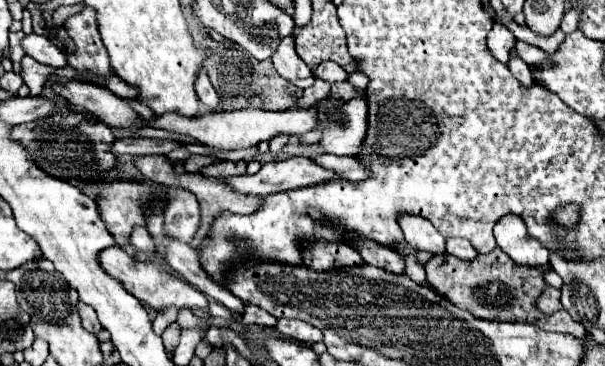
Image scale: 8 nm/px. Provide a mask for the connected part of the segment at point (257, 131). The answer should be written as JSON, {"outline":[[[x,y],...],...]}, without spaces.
{"outline":[[[292,107],[286,111],[264,111],[264,109],[238,109],[238,111],[218,111],[218,113],[208,113],[202,117],[182,117],[182,115],[162,115],[156,117],[154,121],[144,121],[150,127],[160,127],[166,131],[176,131],[190,135],[198,139],[200,143],[206,143],[216,149],[246,149],[252,145],[258,145],[260,141],[270,141],[278,133],[286,135],[302,135],[306,131],[312,131],[316,125],[316,109],[300,109]]]}

